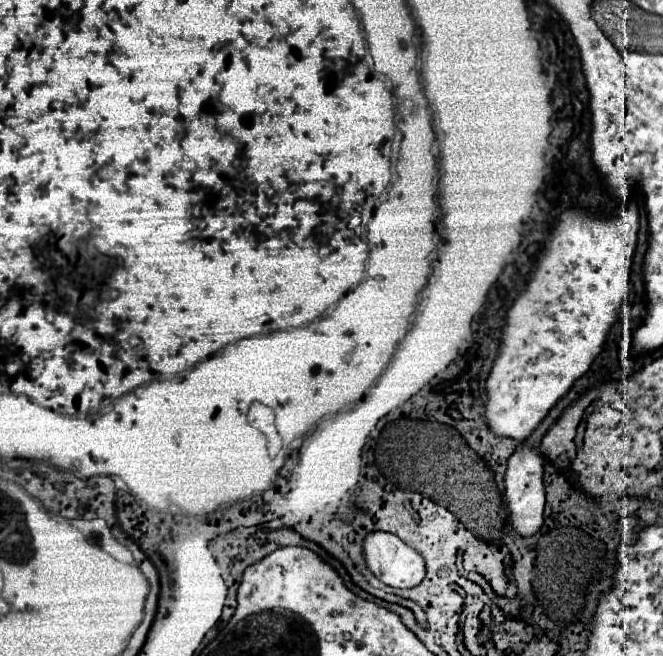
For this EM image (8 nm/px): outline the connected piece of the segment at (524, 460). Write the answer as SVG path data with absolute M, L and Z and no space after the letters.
M517 451L504 475L504 497L509 509L511 531L519 537L531 537L543 527L543 507L545 507L545 489L543 489L543 459L537 451Z

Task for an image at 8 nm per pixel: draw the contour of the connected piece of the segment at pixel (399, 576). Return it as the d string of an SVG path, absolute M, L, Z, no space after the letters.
M367 533L363 541L363 553L369 571L389 587L415 587L425 577L423 557L393 533Z

